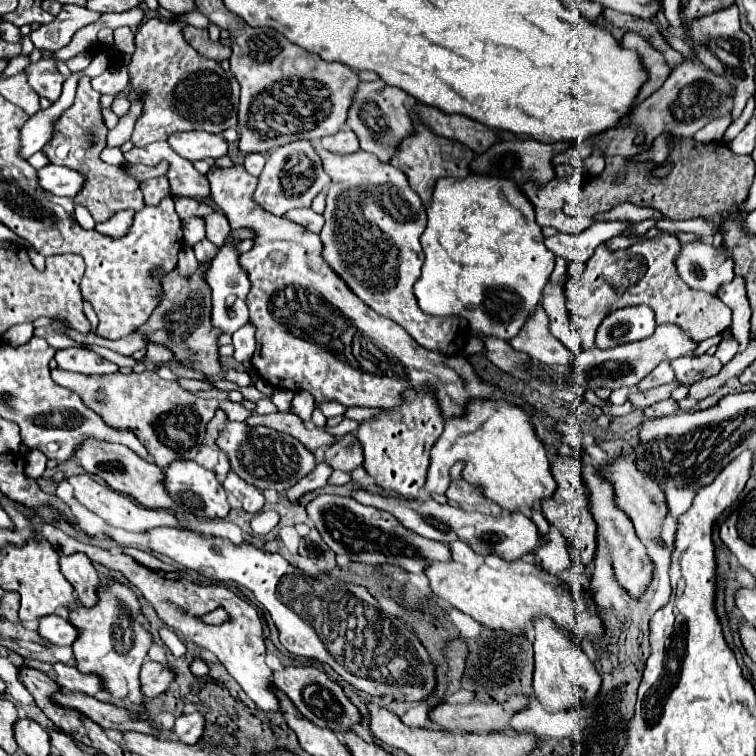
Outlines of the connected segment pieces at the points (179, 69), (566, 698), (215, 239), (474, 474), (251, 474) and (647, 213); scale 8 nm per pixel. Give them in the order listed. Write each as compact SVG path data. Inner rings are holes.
M147 19L135 33L135 53L129 63L131 87L137 93L145 91L143 113L131 137L135 147L167 141L175 131L207 129L209 133L223 133L229 127L237 127L237 79L225 73L217 61L201 57L189 47L181 35L183 27L185 23Z
M537 617L535 621L535 675L533 675L533 695L539 699L539 703L547 709L547 711L563 711L575 705L575 701L587 705L597 697L597 689L601 687L601 677L593 665L593 661L589 661L589 657L585 655L583 647L579 643L573 643L573 639L569 639L563 631L559 631L559 627L549 619L549 617Z
M221 211L209 215L209 227L207 227L207 239L215 245L215 247L221 247L227 239L227 235L231 233L231 227L227 225L227 219Z
M475 399L473 403L469 403L469 407L465 407L465 411L467 413L461 419L451 419L449 423L445 423L441 437L431 449L431 465L429 465L427 483L425 483L427 493L447 491L451 483L449 469L457 461L465 463L461 477L471 485L481 485L483 495L499 503L505 511L519 511L519 507L527 507L529 511L535 505L539 505L541 499L551 497L555 493L557 483L549 471L551 463L547 457L547 449L543 447L541 439L537 439L537 433L533 431L533 423L529 423L529 415L525 415L521 407L513 407L513 403L489 403L489 399Z
M229 423L227 429L217 437L219 449L229 455L231 469L245 479L247 483L259 489L273 489L273 491L287 491L293 487L301 477L305 477L317 465L315 455L305 449L297 439L291 435L283 435L279 431L267 427L245 427L245 423Z
M621 203L617 207L613 207L611 211L599 213L595 217L597 221L601 219L609 219L609 221L629 221L629 223L639 223L645 219L663 219L663 215L657 209L649 209L649 207L639 207L633 203Z

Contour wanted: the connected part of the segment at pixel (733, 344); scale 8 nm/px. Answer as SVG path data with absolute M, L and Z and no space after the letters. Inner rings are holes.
M731 337L730 339L724 339L718 345L715 356L724 365L728 363L735 356L735 354L738 351L738 347L739 345L737 341L734 339L734 337Z

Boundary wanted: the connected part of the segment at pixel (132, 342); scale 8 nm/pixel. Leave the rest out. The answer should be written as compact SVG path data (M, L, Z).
M72 328L67 329L66 333L71 339L79 344L95 344L125 356L131 356L136 350L144 348L148 343L147 338L139 333L132 333L118 340L103 339L97 337L92 332L83 335Z

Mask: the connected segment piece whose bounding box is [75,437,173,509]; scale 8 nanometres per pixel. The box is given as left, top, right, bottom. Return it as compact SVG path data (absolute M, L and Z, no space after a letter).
M85 437L81 447L77 447L75 457L79 459L79 465L87 473L105 481L111 489L133 497L139 505L145 505L151 509L171 509L173 507L173 499L169 497L169 493L163 487L163 471L155 463L149 463L149 461L141 459L139 455L135 455L129 447Z

